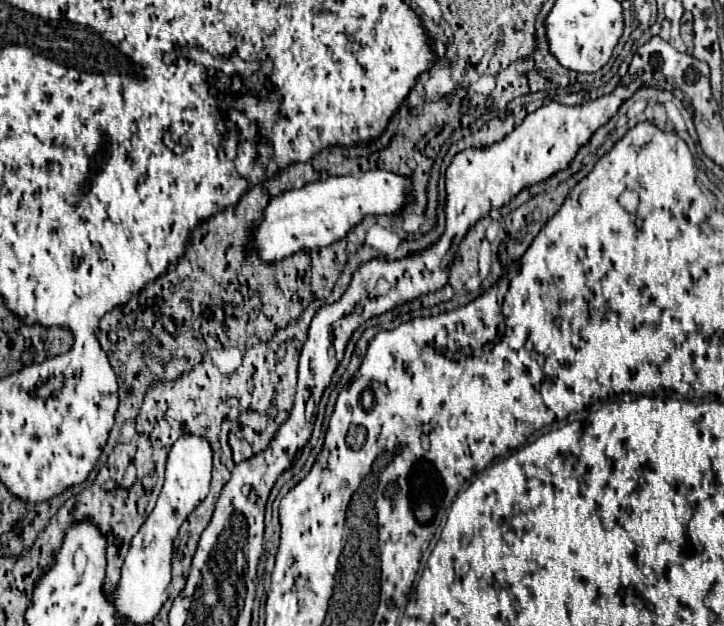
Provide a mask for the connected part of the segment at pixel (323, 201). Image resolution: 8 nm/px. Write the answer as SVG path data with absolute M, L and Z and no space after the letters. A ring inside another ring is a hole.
M374 169L362 177L328 177L326 181L308 183L302 189L286 191L280 197L270 199L264 211L264 219L254 231L250 249L258 251L264 261L280 261L296 251L326 247L342 239L364 215L390 215L398 213L406 201L406 191L410 189L408 177L398 177L384 169Z

